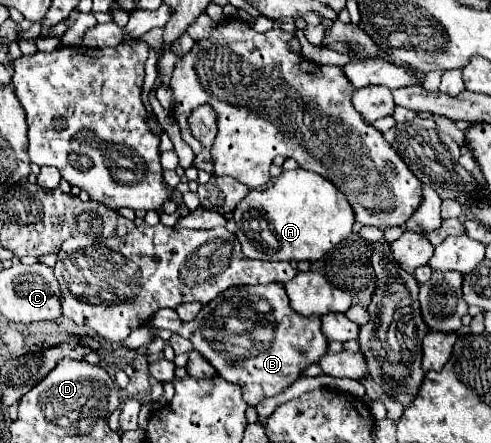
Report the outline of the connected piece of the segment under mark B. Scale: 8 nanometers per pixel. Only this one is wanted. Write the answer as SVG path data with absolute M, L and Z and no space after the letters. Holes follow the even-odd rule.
M271 283L265 285L265 295L263 295L269 303L271 303L271 311L275 317L275 333L273 339L269 343L265 341L257 341L255 335L213 335L211 327L203 327L203 321L181 321L179 315L173 309L163 309L153 317L153 325L161 327L161 329L169 329L171 333L177 333L185 339L189 339L195 347L195 351L199 351L215 369L217 373L231 381L231 383L239 383L243 387L243 395L247 399L247 403L257 405L261 399L265 397L273 397L277 393L281 393L283 389L287 389L291 383L297 381L299 373L311 365L317 363L319 357L327 351L327 339L323 339L321 327L319 327L319 317L303 317L297 311L293 311L289 307L289 299L283 291L283 287L279 283ZM305 329L307 329L307 357L301 351L301 339L305 339Z

